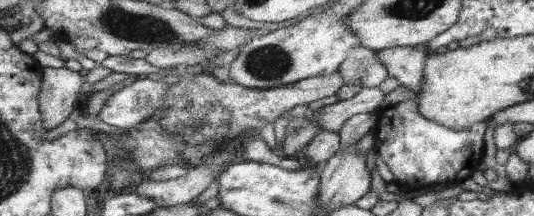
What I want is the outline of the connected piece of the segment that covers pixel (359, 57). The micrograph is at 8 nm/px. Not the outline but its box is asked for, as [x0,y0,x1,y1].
[339,47,390,88]

